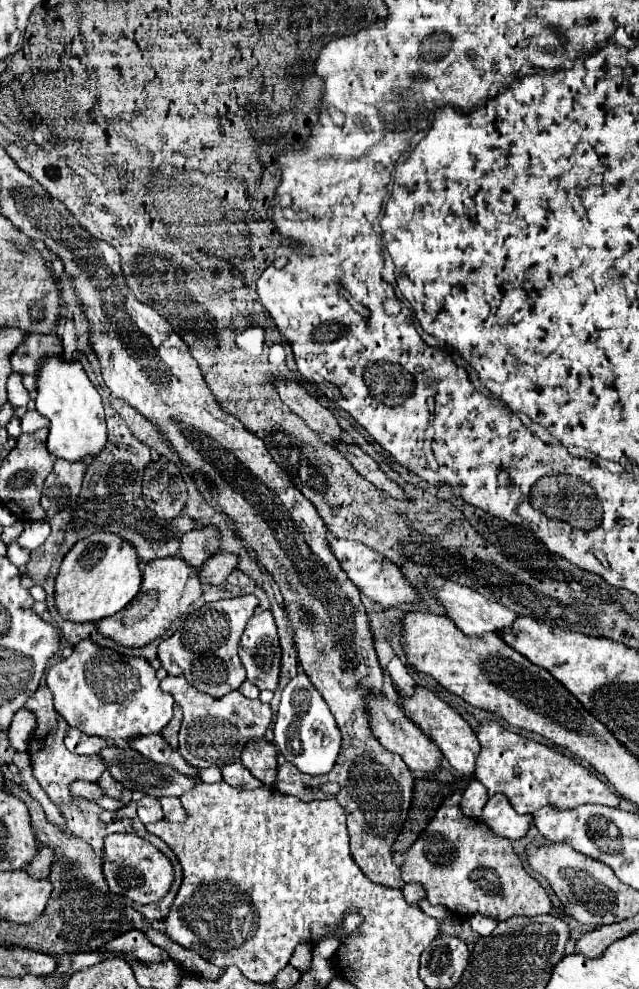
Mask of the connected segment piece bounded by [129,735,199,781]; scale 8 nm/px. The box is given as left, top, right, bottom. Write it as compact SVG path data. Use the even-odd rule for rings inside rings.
M143 735L143 737L133 737L129 741L131 749L135 747L135 751L139 751L141 755L145 755L147 759L155 761L155 763L163 763L163 765L171 765L177 771L183 771L187 775L191 775L193 779L199 781L197 771L191 769L187 765L187 761L161 737L161 735Z

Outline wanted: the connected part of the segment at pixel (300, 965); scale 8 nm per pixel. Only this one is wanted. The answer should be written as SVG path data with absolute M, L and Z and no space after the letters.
M299 945L293 953L293 957L289 959L289 965L295 967L297 971L301 971L301 973L307 973L307 971L311 971L311 957L313 957L311 947L309 945Z

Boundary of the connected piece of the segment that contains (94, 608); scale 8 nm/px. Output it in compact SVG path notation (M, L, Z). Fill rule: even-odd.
M99 531L77 541L65 555L55 579L55 605L65 619L97 623L127 607L137 597L141 583L143 571L135 545L115 533Z

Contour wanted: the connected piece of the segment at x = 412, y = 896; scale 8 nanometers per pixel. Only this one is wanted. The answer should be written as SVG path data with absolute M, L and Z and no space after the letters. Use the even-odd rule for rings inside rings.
M407 883L407 885L403 887L403 895L405 895L407 903L411 903L411 905L417 905L417 901L425 897L425 895L423 895L423 887L419 887L417 883Z

